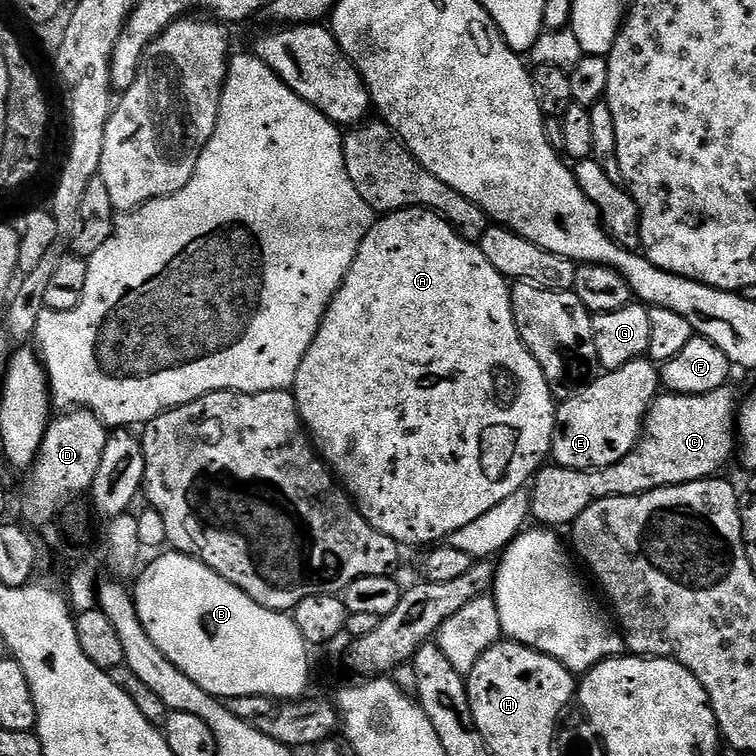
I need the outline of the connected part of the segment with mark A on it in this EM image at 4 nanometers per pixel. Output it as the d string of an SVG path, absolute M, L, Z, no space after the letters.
M425 208L389 212L381 215L368 229L344 284L338 294L334 294L322 318L322 326L310 350L306 350L306 358L302 358L302 366L298 366L294 395L296 409L300 411L300 418L317 453L352 497L362 518L366 518L374 530L394 538L402 546L432 546L445 541L456 531L482 518L482 514L494 510L494 506L510 498L510 494L521 491L549 459L558 407L557 401L552 401L554 389L542 366L538 366L534 354L530 354L518 334L509 281L490 266L479 244L466 242L441 216Z

